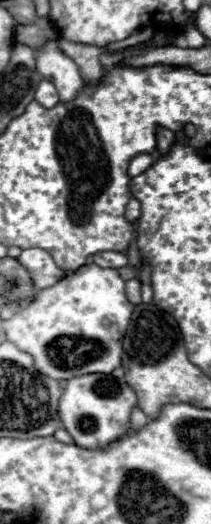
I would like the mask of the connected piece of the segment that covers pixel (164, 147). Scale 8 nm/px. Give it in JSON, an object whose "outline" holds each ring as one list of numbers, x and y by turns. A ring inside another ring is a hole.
{"outline":[[158,128,156,134,158,134,158,152,160,152,160,156,166,156,168,148,172,148,172,144,176,142,176,134,166,128]]}

